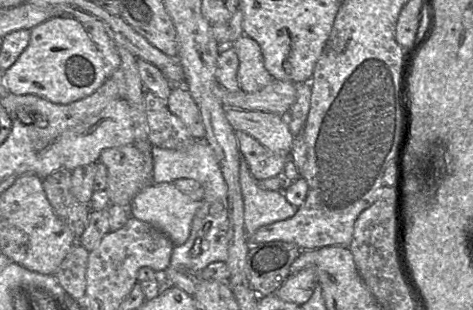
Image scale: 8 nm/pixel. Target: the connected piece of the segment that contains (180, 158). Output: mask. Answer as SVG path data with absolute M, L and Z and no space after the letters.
M196 140L189 147L186 147L186 148L184 148L182 150L164 149L164 148L159 148L159 147L156 147L156 146L152 146L151 147L151 156L152 156L152 160L153 160L153 171L152 171L152 182L153 183L155 183L155 184L171 183L171 182L173 182L175 180L178 180L178 179L192 179L192 180L195 180L195 181L199 182L202 185L202 187L204 189L204 196L203 196L202 202L200 204L200 207L197 209L197 211L204 205L205 201L209 204L209 207L216 200L219 201L220 203L224 203L224 205L228 203L228 186L227 186L227 184L226 184L226 182L224 180L220 165L219 165L219 163L218 163L218 161L216 159L214 151L205 140Z

